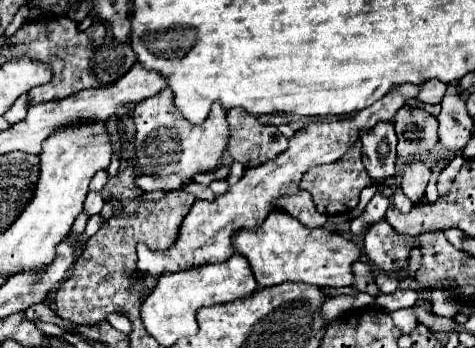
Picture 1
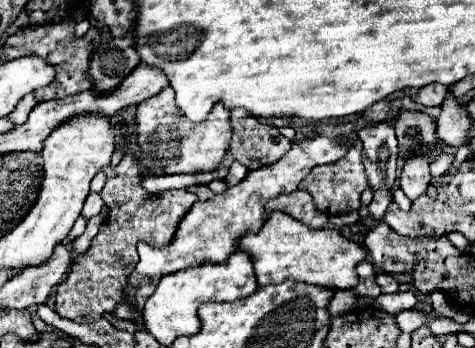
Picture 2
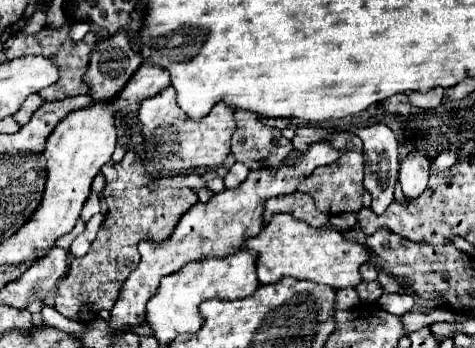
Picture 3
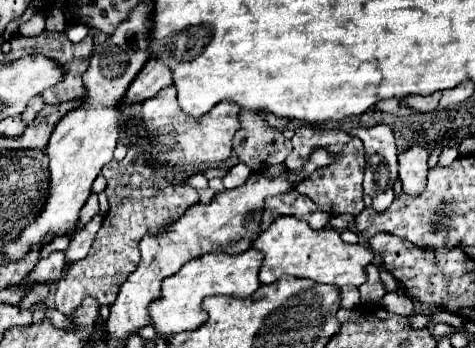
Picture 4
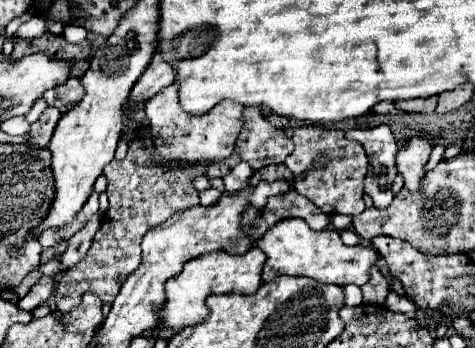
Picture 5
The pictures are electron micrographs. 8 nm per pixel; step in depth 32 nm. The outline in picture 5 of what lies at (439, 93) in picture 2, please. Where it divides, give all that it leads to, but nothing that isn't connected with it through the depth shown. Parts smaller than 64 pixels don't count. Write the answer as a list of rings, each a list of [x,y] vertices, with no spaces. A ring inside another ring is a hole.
[[[430,96],[430,98],[416,98],[416,100],[398,100],[396,108],[406,110],[406,112],[422,112],[422,114],[432,114],[436,110],[438,104],[438,96]]]

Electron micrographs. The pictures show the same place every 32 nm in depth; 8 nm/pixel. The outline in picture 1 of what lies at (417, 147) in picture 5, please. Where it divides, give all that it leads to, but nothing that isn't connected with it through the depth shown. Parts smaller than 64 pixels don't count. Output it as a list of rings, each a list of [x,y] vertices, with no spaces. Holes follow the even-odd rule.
[[[414,160],[414,162],[406,164],[406,168],[402,172],[400,188],[412,200],[412,204],[416,204],[424,198],[424,190],[426,190],[426,184],[430,180],[430,174],[432,174],[430,166],[422,160]]]

